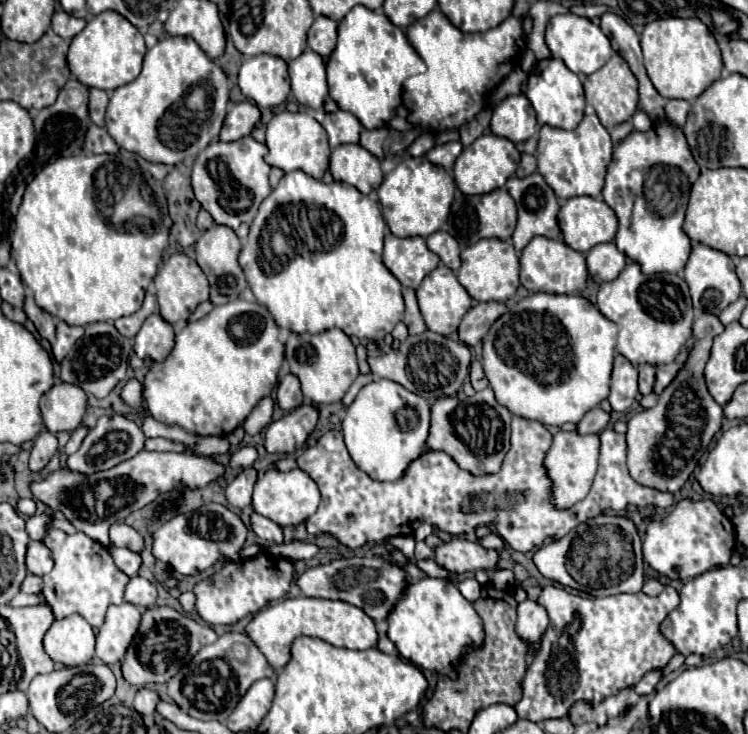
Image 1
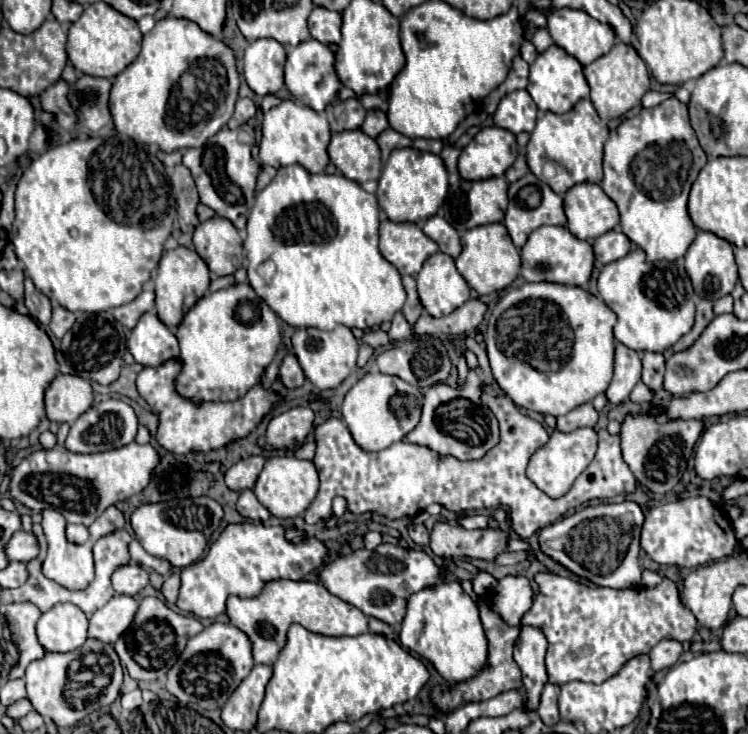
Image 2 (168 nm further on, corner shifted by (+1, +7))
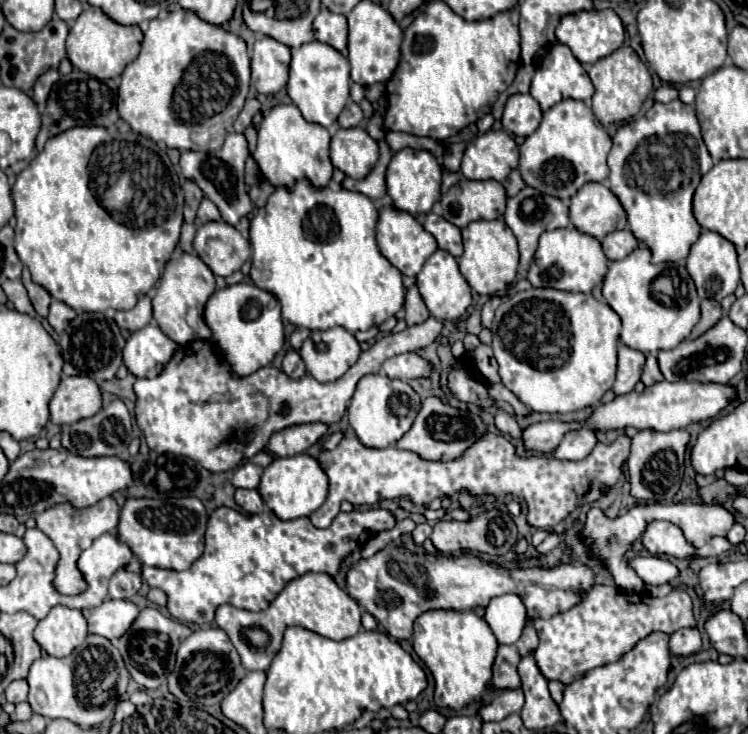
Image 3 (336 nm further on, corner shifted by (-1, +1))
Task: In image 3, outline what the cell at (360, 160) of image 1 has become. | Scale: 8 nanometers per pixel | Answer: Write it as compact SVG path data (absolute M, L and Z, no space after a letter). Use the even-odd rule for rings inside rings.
M338 128L330 142L330 160L350 178L364 178L378 160L378 142L362 128Z

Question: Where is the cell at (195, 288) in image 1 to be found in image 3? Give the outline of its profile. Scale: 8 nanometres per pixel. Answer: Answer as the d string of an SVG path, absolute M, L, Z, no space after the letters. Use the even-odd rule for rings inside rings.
M182 254L174 260L170 260L164 268L164 274L158 282L158 292L152 300L152 312L154 312L154 320L160 326L160 330L172 338L176 344L188 344L192 342L192 338L196 338L194 330L188 326L186 322L186 312L188 312L188 298L186 292L188 290L202 290L202 298L210 296L214 292L214 274L212 270L208 270L208 266L204 266L204 262L200 262L200 256L196 254Z

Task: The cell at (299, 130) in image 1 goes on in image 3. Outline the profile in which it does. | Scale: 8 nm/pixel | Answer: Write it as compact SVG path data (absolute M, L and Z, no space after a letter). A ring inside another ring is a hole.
M278 104L262 120L262 124L258 128L258 144L256 144L254 152L252 152L252 156L254 156L256 164L258 164L264 180L270 182L274 188L284 186L284 188L292 190L294 182L298 182L302 178L310 180L312 186L316 186L316 188L326 188L330 184L330 180L332 180L332 170L334 170L334 166L330 162L330 156L328 156L328 146L330 146L330 134L328 134L328 130L324 126L306 122L302 118L298 106L294 106L294 104Z

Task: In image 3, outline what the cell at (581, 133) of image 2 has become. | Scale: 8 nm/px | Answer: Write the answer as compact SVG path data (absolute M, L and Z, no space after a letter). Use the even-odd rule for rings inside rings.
M566 98L564 102L558 102L556 106L546 110L536 134L530 134L524 144L520 144L518 170L528 186L566 202L586 182L604 182L608 178L606 156L610 152L610 146L612 140L596 120L594 112L582 100ZM554 160L562 166L562 172L558 176L552 176Z

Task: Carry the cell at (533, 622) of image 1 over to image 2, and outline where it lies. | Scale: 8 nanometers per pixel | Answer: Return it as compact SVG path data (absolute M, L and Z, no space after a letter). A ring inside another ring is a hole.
M520 624L520 636L514 648L514 660L522 670L524 688L528 692L528 710L536 710L540 702L540 692L548 682L544 668L546 654L546 636L540 628L530 628Z

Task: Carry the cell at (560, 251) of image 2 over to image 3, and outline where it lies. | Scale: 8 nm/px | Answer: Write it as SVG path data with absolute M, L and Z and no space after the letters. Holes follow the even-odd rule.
M558 228L552 232L544 232L540 236L536 256L528 270L528 280L536 288L558 288L558 290L588 294L596 284L602 282L606 270L608 270L608 258L602 252L600 240L576 228Z

